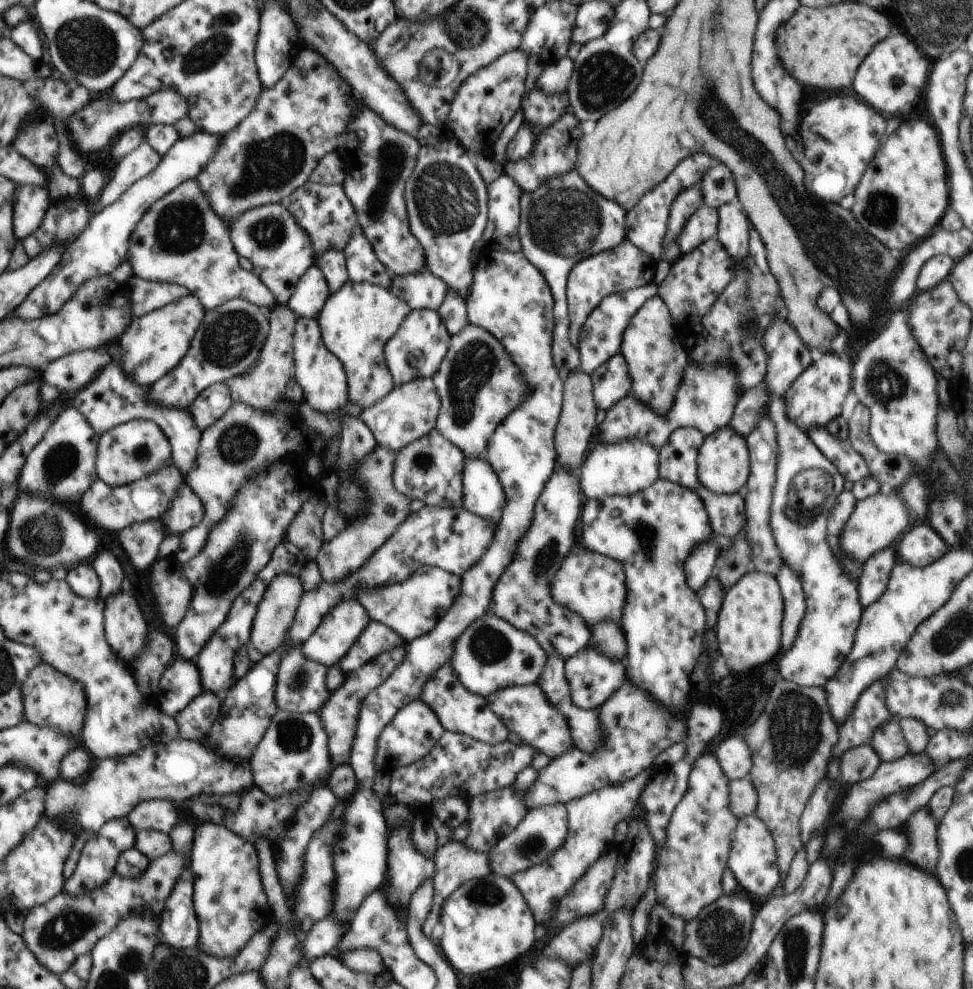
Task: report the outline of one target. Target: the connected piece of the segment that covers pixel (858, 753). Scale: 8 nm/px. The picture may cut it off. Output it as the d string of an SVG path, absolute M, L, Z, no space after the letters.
M866 744L856 748L850 748L841 757L841 783L845 787L860 784L874 776L874 772L881 764L878 754Z

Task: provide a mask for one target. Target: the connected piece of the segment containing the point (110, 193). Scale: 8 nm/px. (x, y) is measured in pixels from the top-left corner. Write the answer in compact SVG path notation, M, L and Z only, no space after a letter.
M144 141L136 150L132 150L117 162L112 180L101 191L100 204L109 206L117 203L129 187L133 187L138 180L145 179L150 172L155 171L161 165L161 160L157 150Z

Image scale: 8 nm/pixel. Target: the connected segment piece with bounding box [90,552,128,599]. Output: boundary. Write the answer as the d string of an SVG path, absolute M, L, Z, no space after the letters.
M99 552L98 556L90 563L101 580L100 597L102 599L108 598L108 596L112 596L112 594L116 594L118 590L123 590L124 586L128 585L126 584L120 562L118 562L116 556L111 552L102 554L102 556L100 556Z

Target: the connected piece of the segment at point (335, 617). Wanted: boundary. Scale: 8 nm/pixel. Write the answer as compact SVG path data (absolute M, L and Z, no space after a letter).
M342 600L332 608L328 616L322 618L322 624L318 626L316 632L312 634L302 645L302 654L306 660L318 662L324 668L339 665L340 660L348 653L348 650L358 641L364 628L371 622L368 612L359 604L357 600Z

